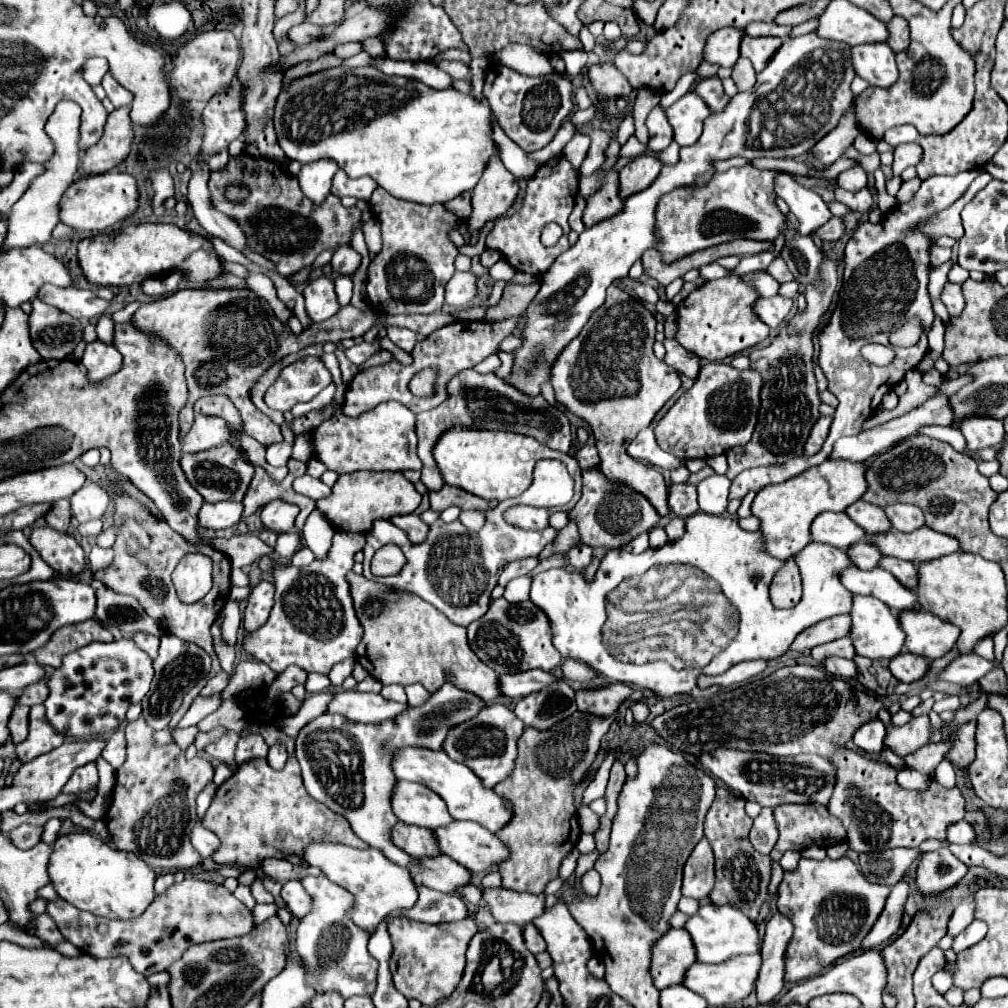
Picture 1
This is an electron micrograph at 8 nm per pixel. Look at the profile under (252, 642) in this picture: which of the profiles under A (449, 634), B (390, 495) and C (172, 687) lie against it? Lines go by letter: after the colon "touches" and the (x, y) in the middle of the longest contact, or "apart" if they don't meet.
A: touches (352, 600)
B: touches (350, 532)
C: apart

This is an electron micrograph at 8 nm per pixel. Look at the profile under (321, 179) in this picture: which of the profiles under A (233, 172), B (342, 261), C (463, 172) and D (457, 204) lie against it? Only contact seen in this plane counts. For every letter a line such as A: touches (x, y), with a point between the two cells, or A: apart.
A: touches (307, 196)
B: apart
C: touches (324, 158)
D: apart

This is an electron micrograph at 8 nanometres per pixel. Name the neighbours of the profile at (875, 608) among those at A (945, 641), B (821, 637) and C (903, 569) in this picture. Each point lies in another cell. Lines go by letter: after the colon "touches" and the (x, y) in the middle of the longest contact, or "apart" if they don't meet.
A: touches (902, 630)
B: touches (851, 624)
C: apart

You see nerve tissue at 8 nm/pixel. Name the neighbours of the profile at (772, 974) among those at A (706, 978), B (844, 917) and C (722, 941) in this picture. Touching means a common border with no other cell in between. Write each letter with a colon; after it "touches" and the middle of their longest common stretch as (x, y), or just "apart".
A: touches (759, 971)
B: touches (787, 944)
C: touches (761, 944)

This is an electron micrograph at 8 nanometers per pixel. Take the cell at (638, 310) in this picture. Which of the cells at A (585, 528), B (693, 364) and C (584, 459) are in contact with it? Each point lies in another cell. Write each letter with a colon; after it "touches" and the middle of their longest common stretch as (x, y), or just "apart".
A: touches (631, 488)
B: touches (671, 367)
C: touches (598, 453)

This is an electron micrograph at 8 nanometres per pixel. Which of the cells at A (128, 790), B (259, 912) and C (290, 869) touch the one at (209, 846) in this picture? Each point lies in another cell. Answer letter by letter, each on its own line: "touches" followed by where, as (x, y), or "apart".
A: touches (192, 844)
B: apart
C: apart

